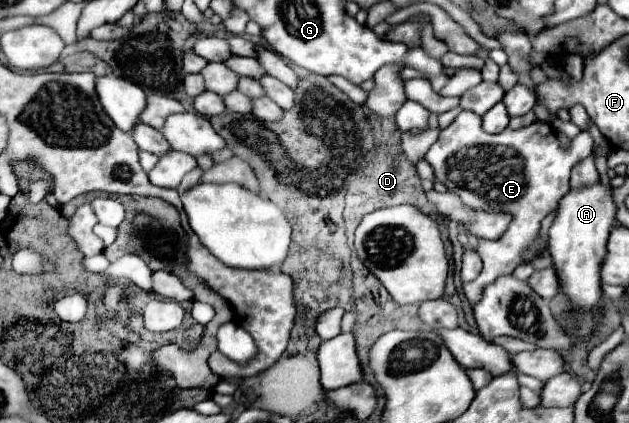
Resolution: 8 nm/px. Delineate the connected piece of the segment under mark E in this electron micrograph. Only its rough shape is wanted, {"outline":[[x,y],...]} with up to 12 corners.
{"outline":[[461,111],[425,155],[469,209],[513,215],[479,239],[471,305],[525,263],[591,153],[535,121],[491,135]]}

